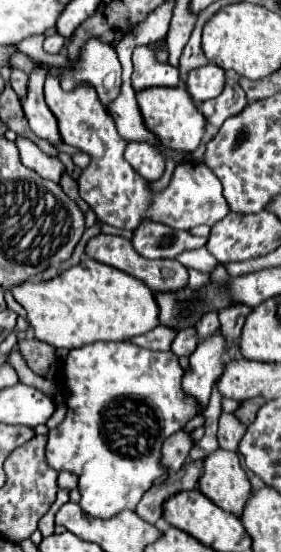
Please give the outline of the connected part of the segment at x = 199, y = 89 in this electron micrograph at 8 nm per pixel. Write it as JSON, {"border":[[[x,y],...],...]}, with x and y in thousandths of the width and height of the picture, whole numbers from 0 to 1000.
{"border":[[[737,116],[722,123],[687,127],[665,145],[665,163],[680,178],[701,185],[772,178],[794,159],[801,159],[801,130],[765,116]]]}

